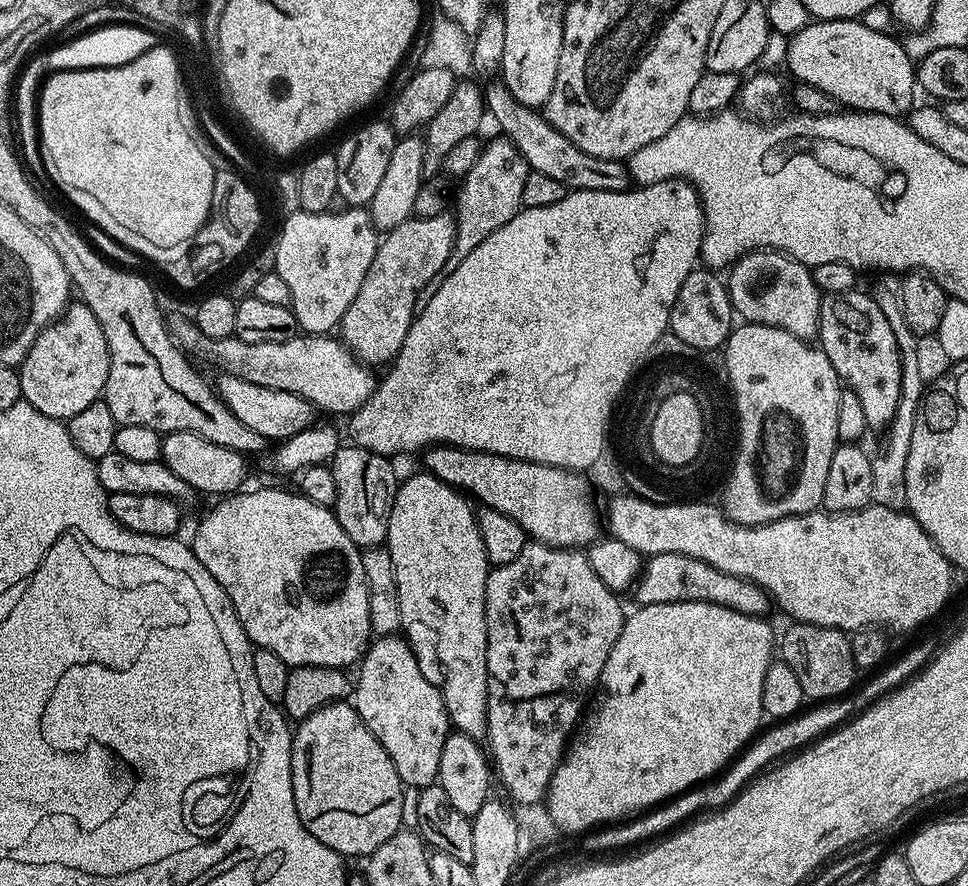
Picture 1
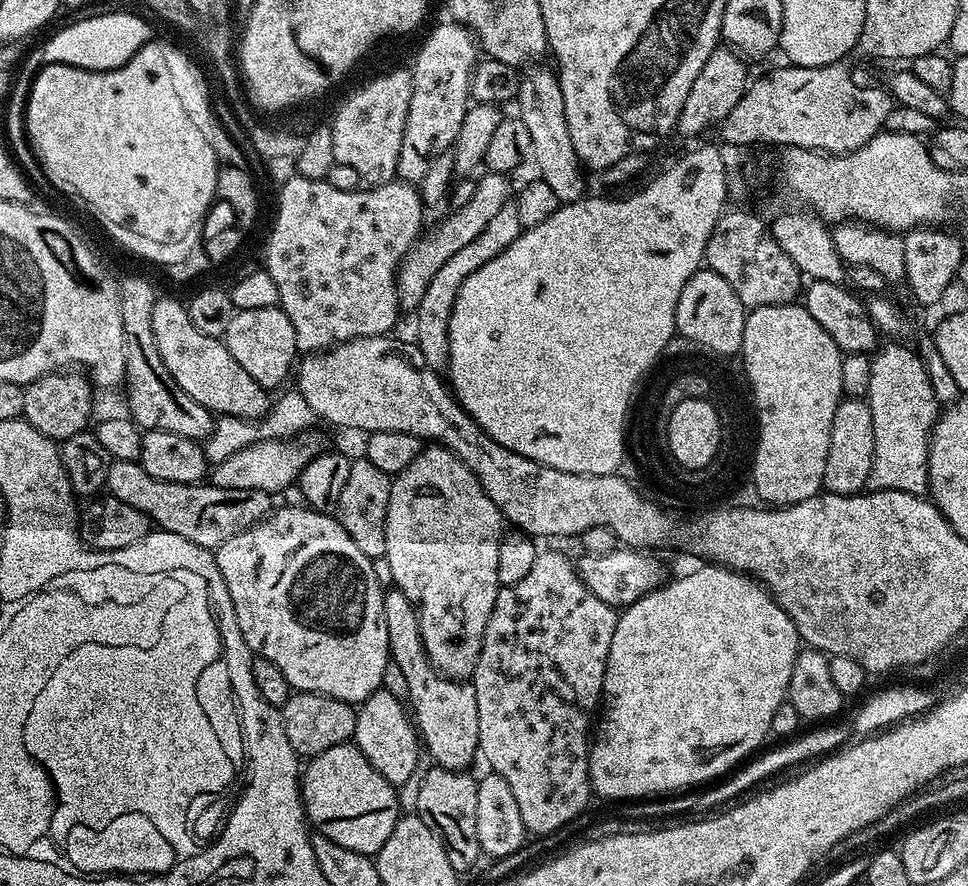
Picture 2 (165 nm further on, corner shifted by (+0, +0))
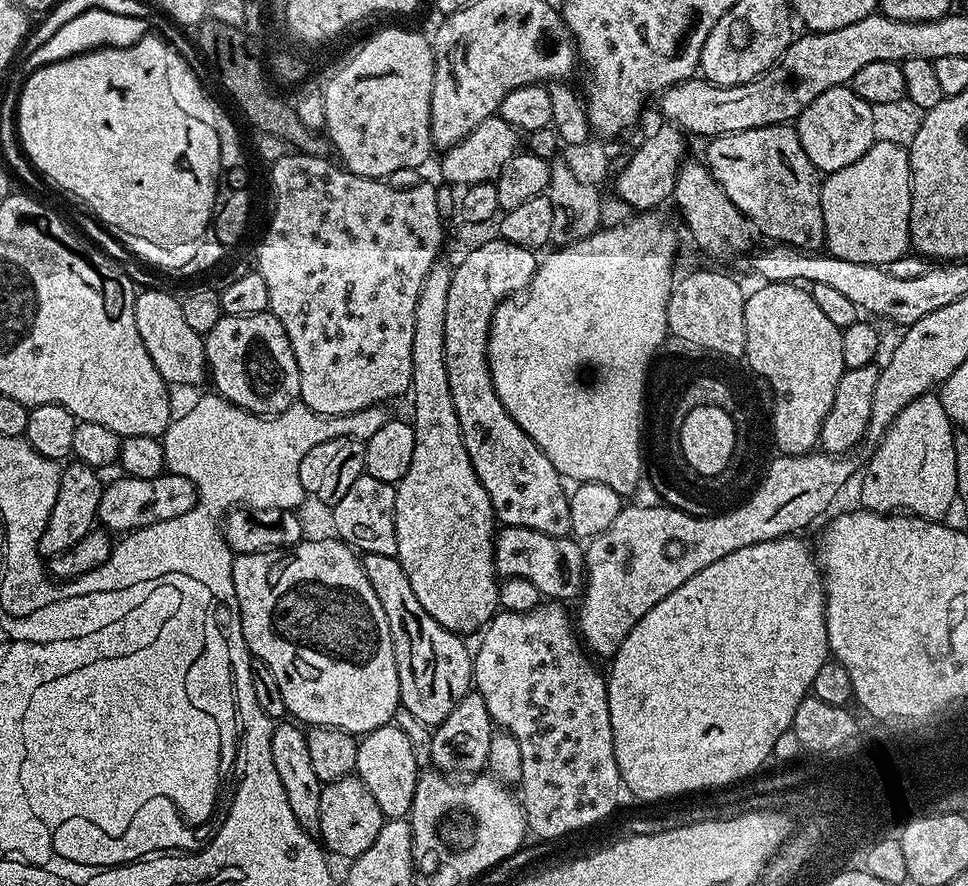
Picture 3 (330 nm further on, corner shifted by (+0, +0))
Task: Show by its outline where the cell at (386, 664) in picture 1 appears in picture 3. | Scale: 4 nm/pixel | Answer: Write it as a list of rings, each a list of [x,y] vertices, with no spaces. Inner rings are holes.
[[[395,723],[384,724],[378,730],[359,737],[355,775],[366,786],[366,790],[374,794],[378,810],[382,810],[387,819],[403,820],[411,813],[420,774],[421,769],[417,767],[410,738]]]

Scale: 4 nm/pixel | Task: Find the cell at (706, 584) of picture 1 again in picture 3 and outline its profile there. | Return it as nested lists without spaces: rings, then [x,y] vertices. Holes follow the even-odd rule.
[[[504,526],[496,533],[494,558],[496,571],[501,577],[526,578],[526,582],[534,582],[541,597],[549,601],[575,601],[583,593],[584,548],[568,536],[551,536],[529,528]]]

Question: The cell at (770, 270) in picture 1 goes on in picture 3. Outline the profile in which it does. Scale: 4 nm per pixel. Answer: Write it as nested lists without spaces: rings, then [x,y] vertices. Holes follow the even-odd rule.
[[[688,158],[681,163],[672,196],[677,206],[684,211],[684,220],[692,231],[693,242],[716,260],[732,260],[751,246],[753,229],[748,217],[732,205],[730,198],[726,198],[726,190],[722,190],[722,186],[718,186],[716,179],[708,173],[707,164],[696,160]]]

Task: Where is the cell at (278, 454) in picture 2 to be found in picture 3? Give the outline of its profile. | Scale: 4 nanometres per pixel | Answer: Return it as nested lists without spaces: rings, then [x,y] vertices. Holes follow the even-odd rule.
[[[168,472],[158,478],[134,478],[121,475],[113,484],[104,484],[104,493],[98,502],[96,519],[109,533],[127,534],[170,518],[182,518],[197,503],[196,487],[190,478]]]

